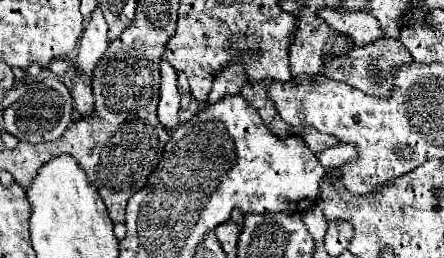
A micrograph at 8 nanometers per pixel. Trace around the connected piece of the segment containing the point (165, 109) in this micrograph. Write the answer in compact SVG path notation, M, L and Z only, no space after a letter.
M160 60L160 102L158 102L158 118L166 128L178 126L178 110L180 110L180 92L176 84L176 70L170 62Z

